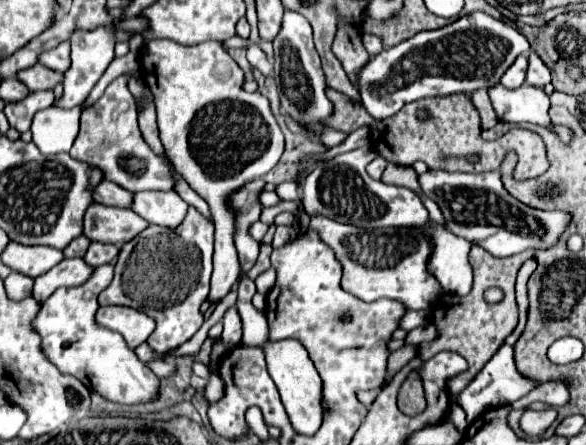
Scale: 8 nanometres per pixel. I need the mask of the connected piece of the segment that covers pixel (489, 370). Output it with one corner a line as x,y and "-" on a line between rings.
504,344
490,360
488,364
478,372
478,376
472,380
472,384
468,384
464,388
464,392
460,392
460,396
454,398
456,404
462,406
462,410
466,412
466,420
468,424
472,424
484,410
488,410
490,406
496,406
496,404
506,404
506,402
514,402
522,396
526,396
530,390
534,390
536,386
540,386
540,382
532,380
532,378
526,378
518,372
516,364
514,364
514,350
512,346

